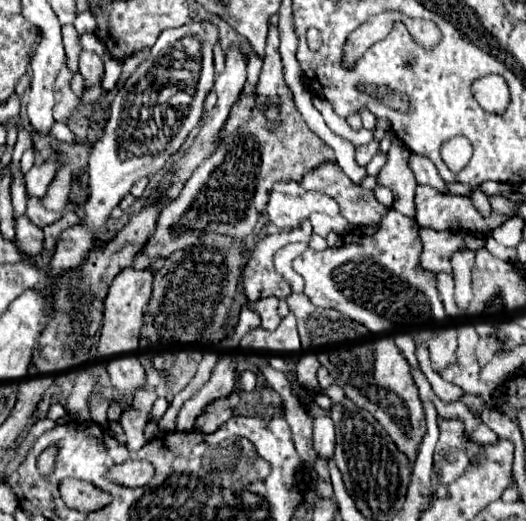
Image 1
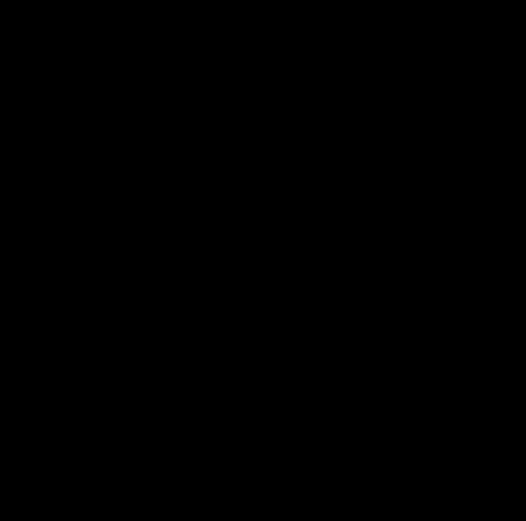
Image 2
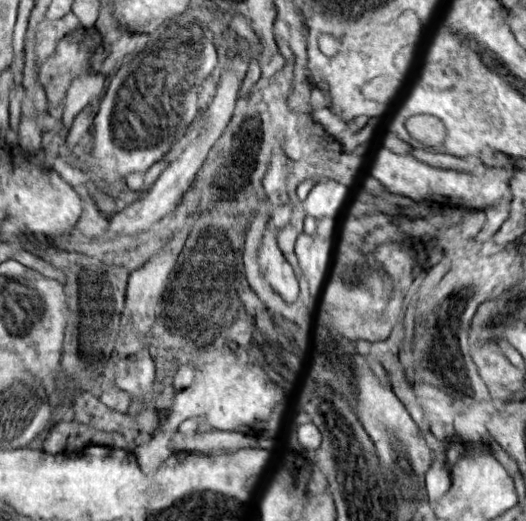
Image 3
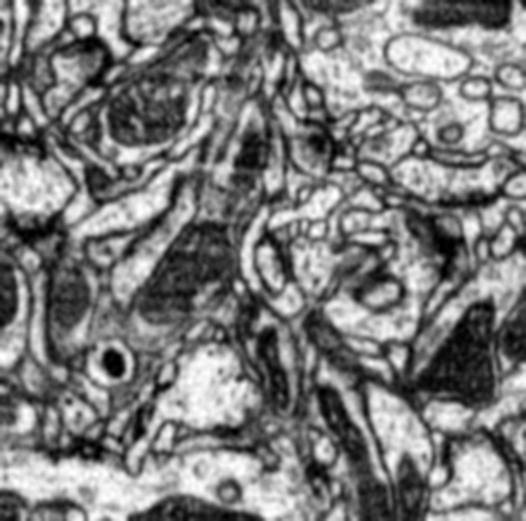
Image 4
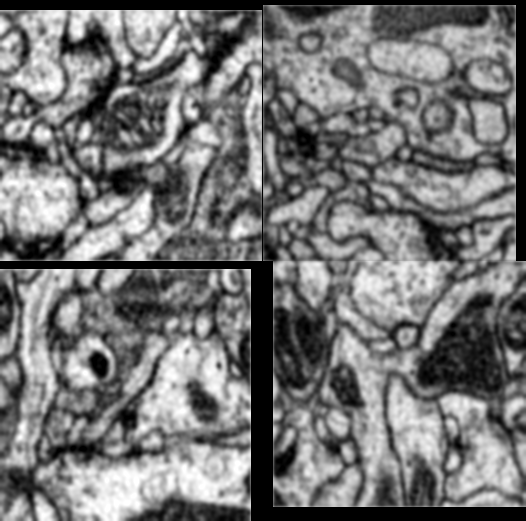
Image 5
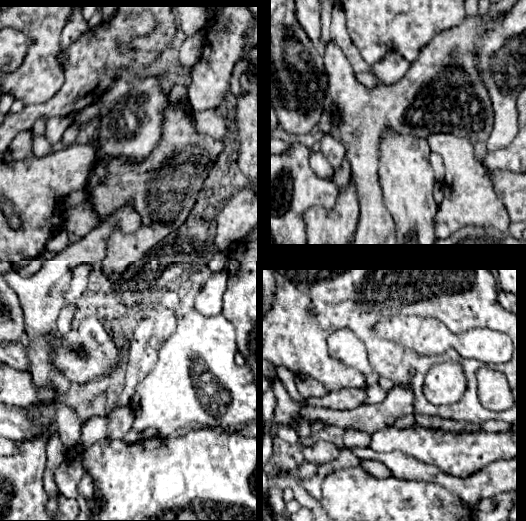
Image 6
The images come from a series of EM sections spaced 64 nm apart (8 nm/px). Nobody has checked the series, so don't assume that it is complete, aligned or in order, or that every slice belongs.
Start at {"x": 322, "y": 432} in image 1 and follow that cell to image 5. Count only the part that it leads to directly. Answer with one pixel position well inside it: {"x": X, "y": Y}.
{"x": 339, "y": 423}

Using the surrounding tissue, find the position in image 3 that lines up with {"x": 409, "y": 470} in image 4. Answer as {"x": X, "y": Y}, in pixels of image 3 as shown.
{"x": 405, "y": 469}

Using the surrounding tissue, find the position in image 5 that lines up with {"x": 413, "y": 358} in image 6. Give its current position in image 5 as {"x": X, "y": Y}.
{"x": 412, "y": 88}

